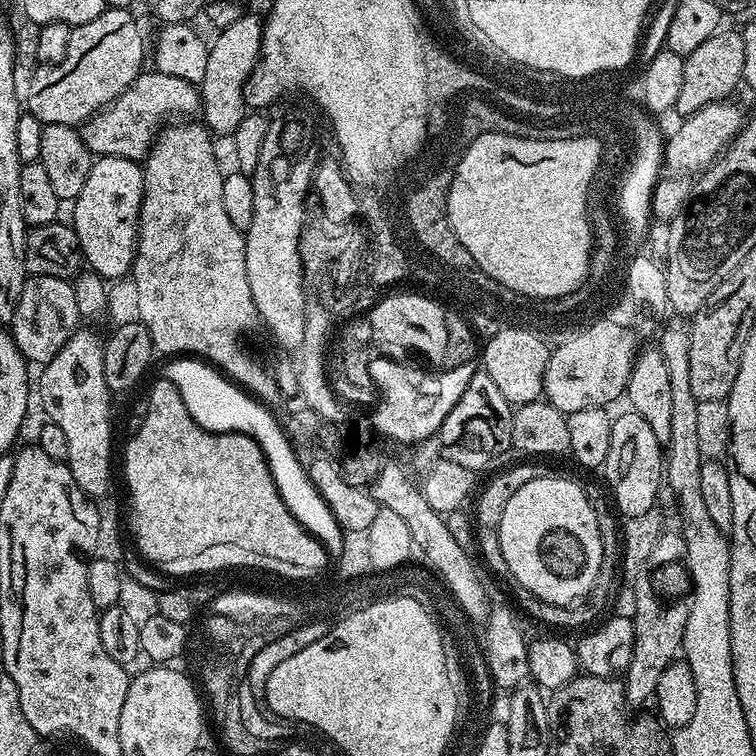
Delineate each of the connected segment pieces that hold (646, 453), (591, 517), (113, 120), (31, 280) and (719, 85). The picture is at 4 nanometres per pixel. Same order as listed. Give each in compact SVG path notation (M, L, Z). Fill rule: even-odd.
M631 410L617 415L612 421L610 454L606 454L602 475L612 487L612 496L625 517L646 514L657 507L656 495L660 492L660 484L662 488L665 472L666 456L658 438L654 438L654 430L650 430L650 422Z
M545 474L526 482L510 498L498 531L512 580L538 599L572 606L597 587L604 558L602 527L587 494L574 481Z
M141 71L136 81L119 98L79 125L82 142L86 142L93 157L117 156L143 161L169 121L173 118L192 118L195 112L197 115L201 111L200 90L195 83L174 74L148 71Z
M29 276L22 286L22 298L18 298L10 331L25 361L43 366L62 350L62 346L66 346L81 324L75 290L69 281L49 276Z
M739 31L715 32L694 54L684 57L684 73L682 74L682 90L678 93L675 111L681 117L693 116L711 104L727 101L728 96L736 87L741 87L744 78L744 63L746 62L746 46L744 37Z

